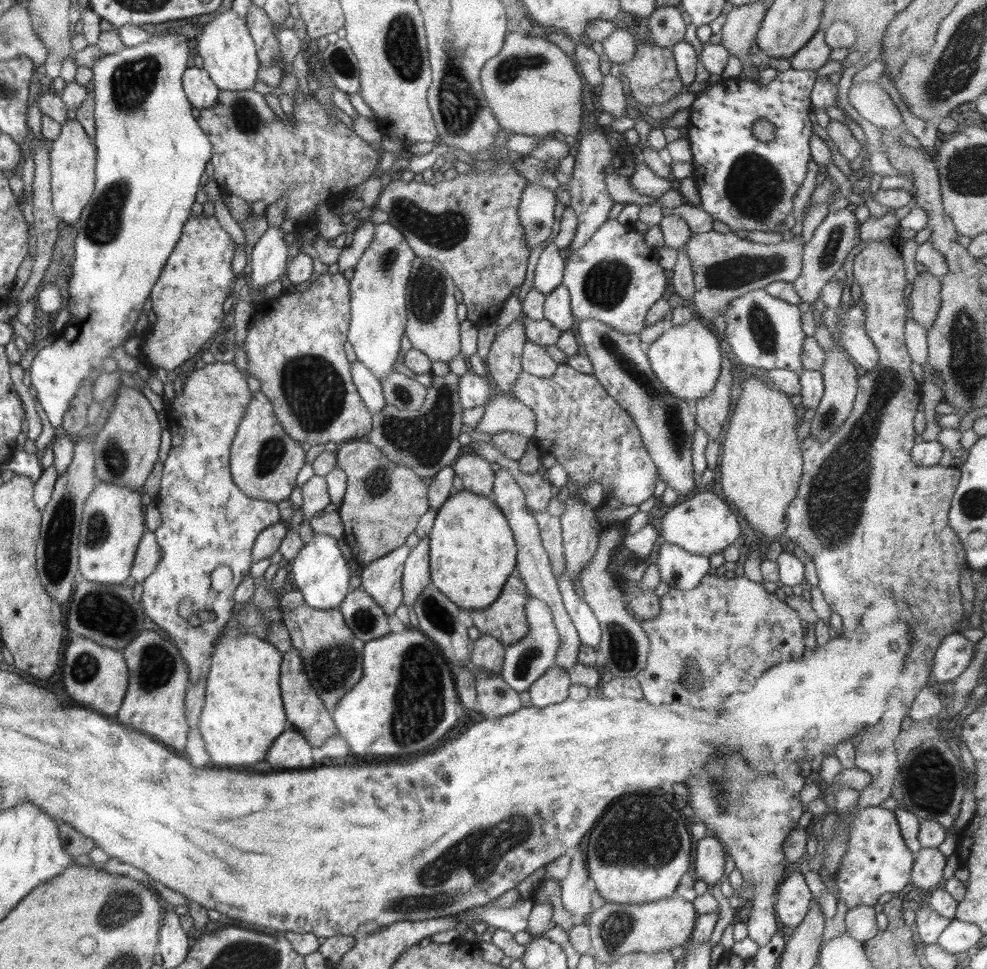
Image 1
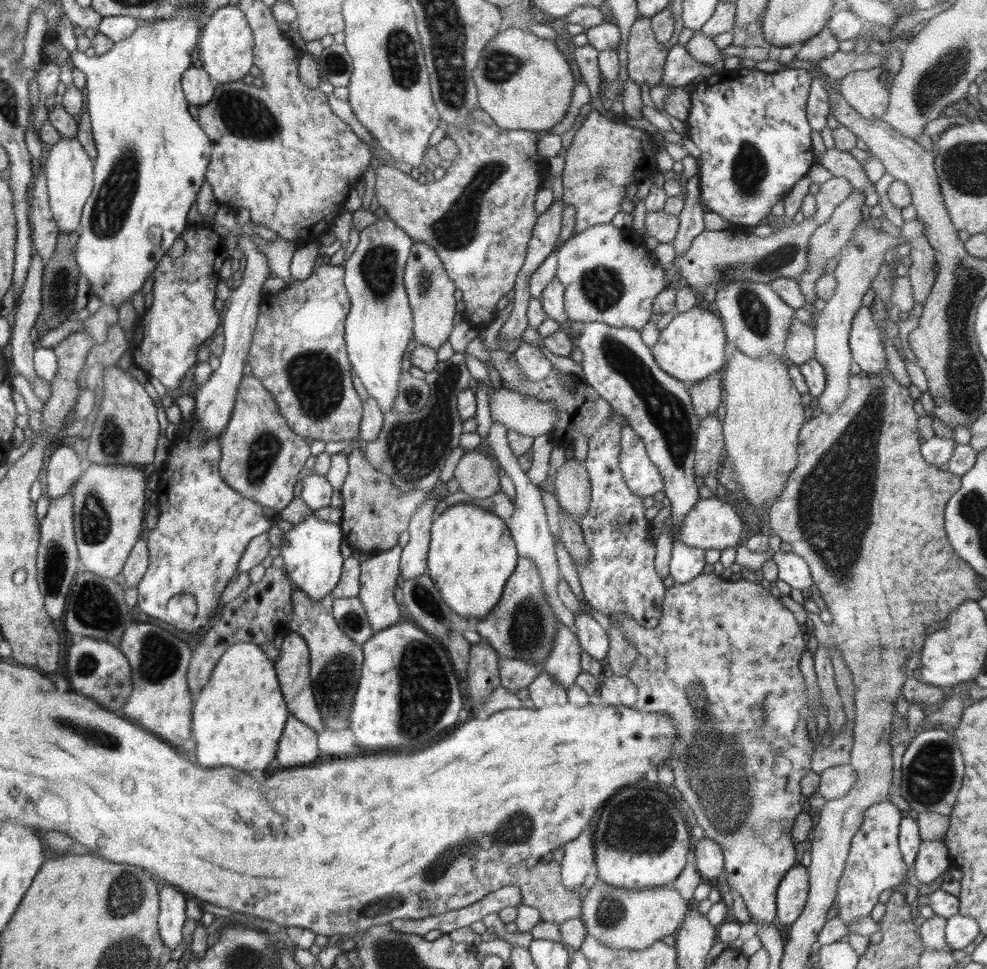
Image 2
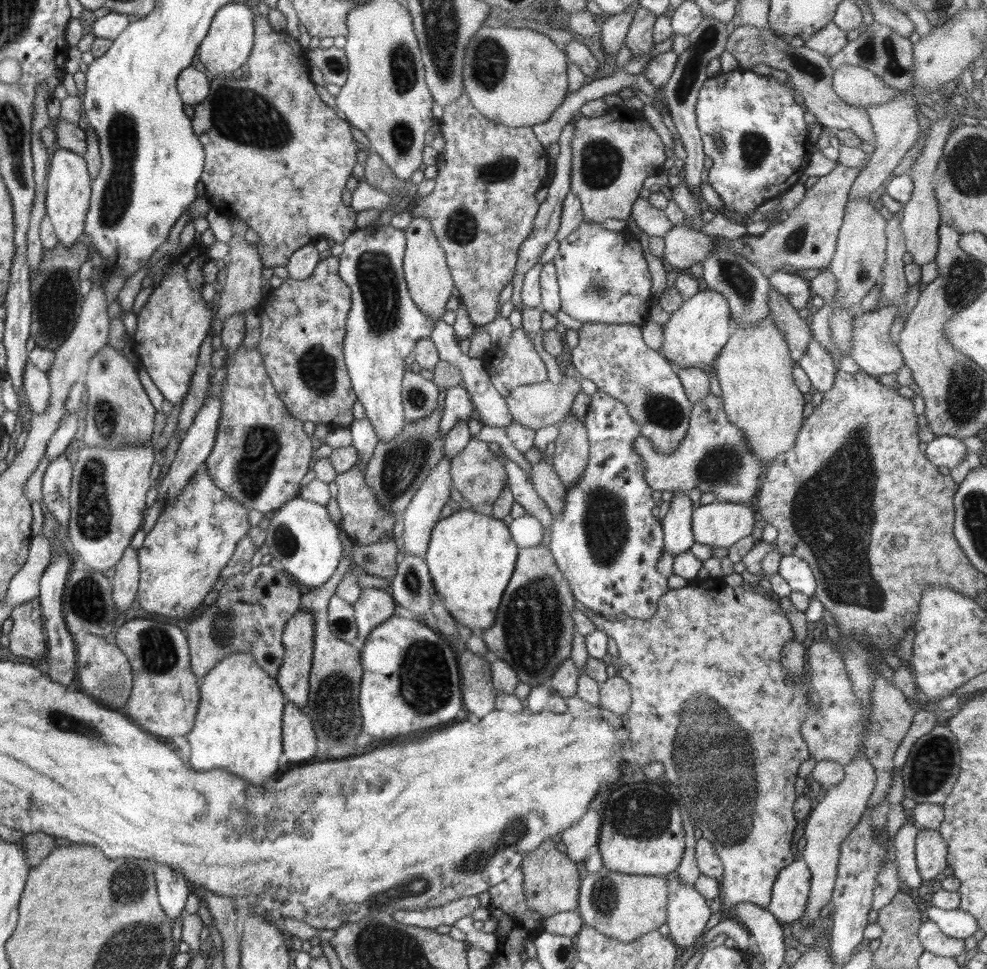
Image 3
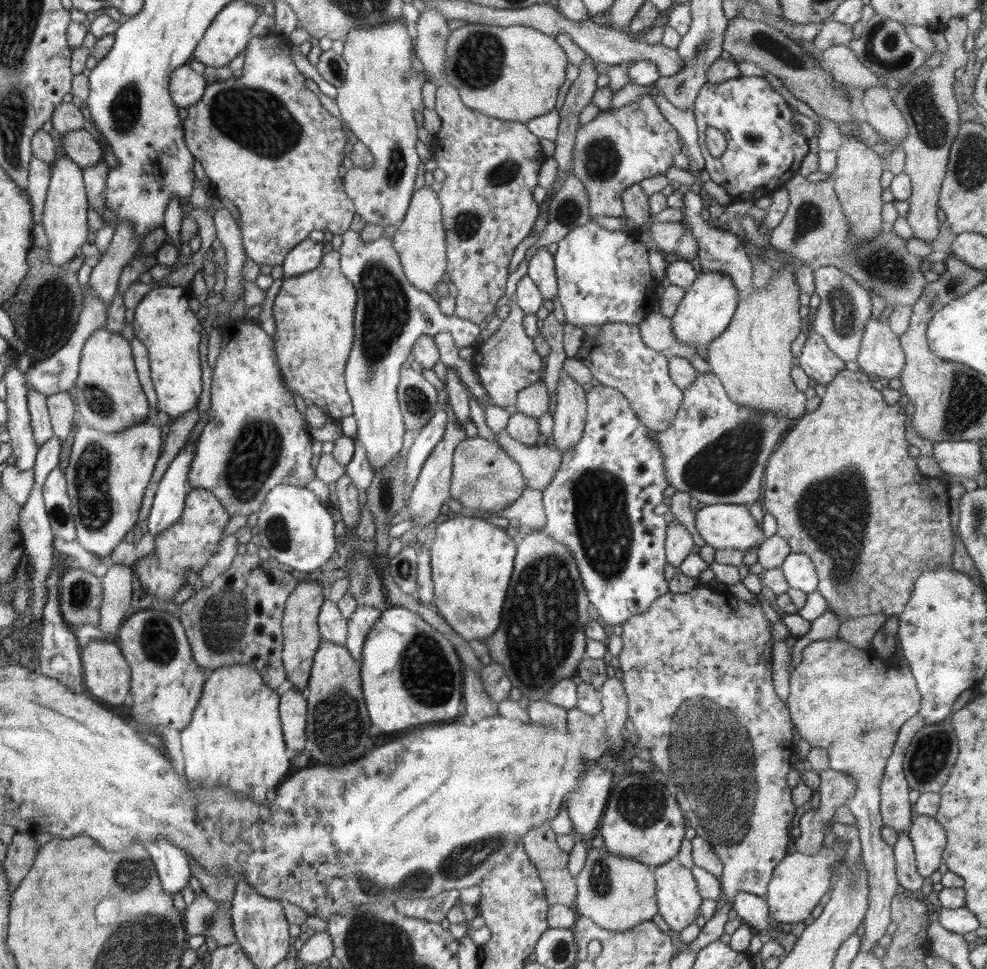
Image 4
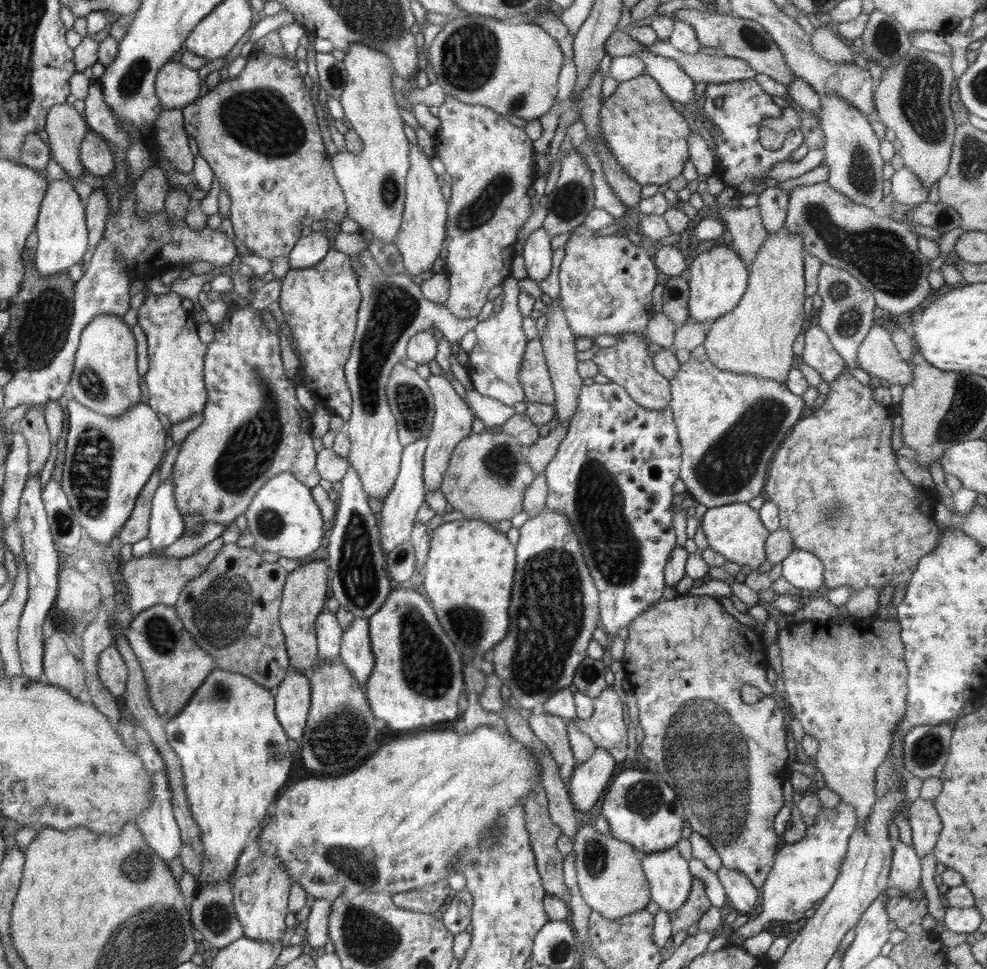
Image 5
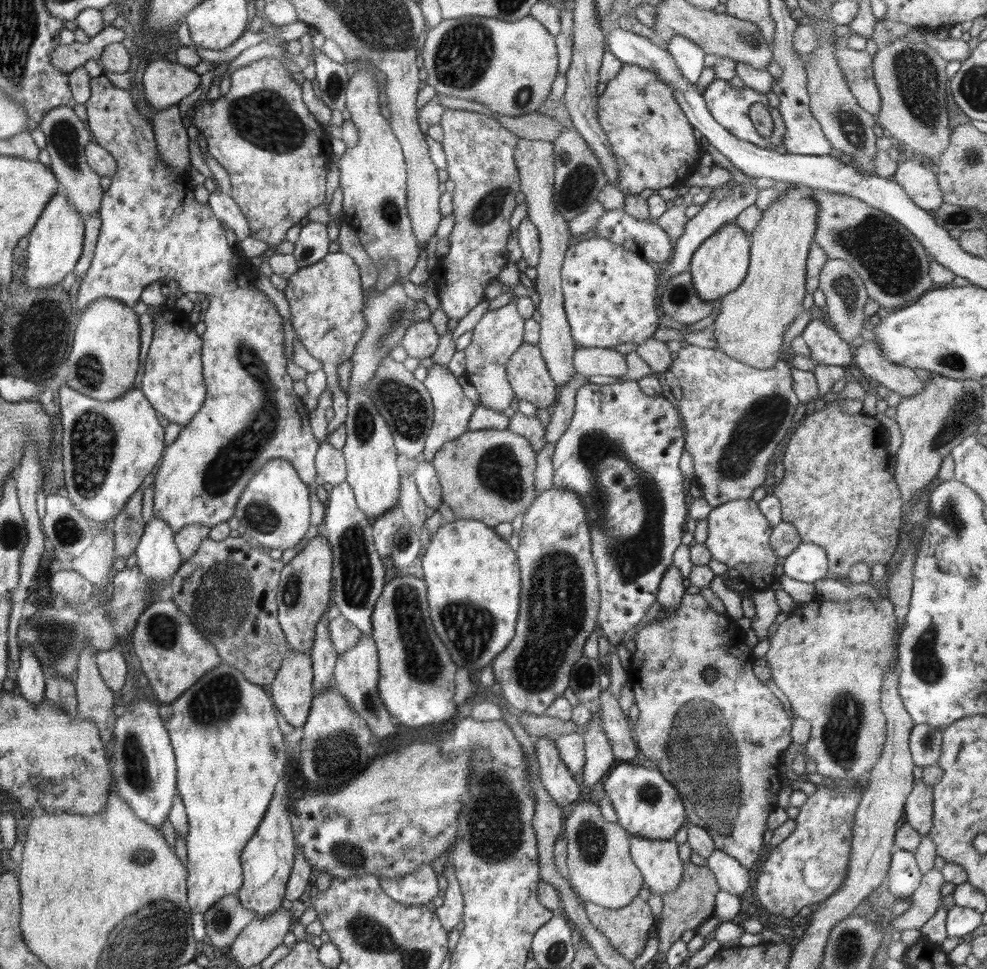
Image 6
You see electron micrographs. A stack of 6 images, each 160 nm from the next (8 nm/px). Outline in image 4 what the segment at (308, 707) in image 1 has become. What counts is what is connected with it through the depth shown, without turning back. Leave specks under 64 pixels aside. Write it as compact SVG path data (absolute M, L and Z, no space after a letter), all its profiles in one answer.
M319 581L299 582L287 598L281 618L283 634L282 663L288 680L300 692L308 684L313 659L321 642L317 618L327 592L323 590L320 584Z

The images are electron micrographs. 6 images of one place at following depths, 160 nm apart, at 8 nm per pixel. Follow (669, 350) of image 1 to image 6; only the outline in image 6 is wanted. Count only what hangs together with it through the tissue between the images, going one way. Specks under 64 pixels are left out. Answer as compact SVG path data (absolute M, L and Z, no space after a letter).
M736 222L722 225L720 231L706 237L698 250L694 251L689 264L689 273L694 289L702 301L712 303L738 289L747 275L749 267L750 235L738 227Z

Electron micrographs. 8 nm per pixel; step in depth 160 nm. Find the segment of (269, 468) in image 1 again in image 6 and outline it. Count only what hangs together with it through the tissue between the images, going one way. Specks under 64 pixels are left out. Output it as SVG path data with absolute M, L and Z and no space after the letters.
M104 74L90 79L90 90L90 98L85 104L88 130L92 141L114 158L118 169L101 201L97 245L90 268L78 286L76 316L82 314L92 302L105 297L134 307L146 286L152 282L162 285L163 280L176 281L184 294L204 293L210 299L204 316L205 331L200 336L205 401L191 422L182 428L174 443L163 450L162 464L153 482L153 514L167 522L174 534L189 524L212 528L234 516L238 499L253 474L273 458L290 461L300 480L314 485L317 476L315 454L320 443L311 430L310 411L296 395L293 380L286 371L283 318L278 314L276 305L256 287L256 261L244 254L237 266L232 265L232 257L238 251L237 243L220 226L211 206L196 201L194 187L187 178L172 173L160 159L151 116L140 115L130 91L116 87Z

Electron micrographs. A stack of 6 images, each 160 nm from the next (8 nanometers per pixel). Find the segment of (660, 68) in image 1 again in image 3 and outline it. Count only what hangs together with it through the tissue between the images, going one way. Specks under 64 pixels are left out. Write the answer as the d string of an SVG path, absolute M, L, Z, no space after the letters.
M638 7L635 10L633 21L630 23L625 45L632 52L631 58L648 54L654 45L653 26L656 22L656 15L645 8Z

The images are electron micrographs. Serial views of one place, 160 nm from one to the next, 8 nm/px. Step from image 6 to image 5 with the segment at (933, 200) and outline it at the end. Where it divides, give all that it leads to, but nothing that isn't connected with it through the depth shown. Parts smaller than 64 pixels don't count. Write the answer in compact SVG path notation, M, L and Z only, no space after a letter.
M905 167L897 170L891 180L891 195L894 201L900 204L919 205L928 200L930 189L926 189L911 170Z

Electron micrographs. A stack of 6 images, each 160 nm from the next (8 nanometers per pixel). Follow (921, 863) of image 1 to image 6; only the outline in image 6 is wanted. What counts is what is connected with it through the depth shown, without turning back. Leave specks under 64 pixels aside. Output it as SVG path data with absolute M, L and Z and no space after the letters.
M924 781L913 783L905 802L906 823L926 836L933 825L933 787Z

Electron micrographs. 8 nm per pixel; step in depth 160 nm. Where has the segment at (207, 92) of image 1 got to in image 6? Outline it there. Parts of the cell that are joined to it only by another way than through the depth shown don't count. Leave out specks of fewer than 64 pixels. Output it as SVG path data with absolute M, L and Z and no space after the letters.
M167 58L150 61L142 76L146 99L157 111L178 105L200 86L200 75Z

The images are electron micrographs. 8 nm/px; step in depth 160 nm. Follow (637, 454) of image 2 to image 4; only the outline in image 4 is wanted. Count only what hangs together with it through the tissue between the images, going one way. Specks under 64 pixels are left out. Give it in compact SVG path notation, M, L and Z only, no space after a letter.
M698 372L696 380L683 390L683 401L672 425L655 437L663 454L667 483L678 492L688 492L691 498L706 505L750 505L757 502L763 491L763 476L768 459L793 423L775 410L756 410L736 404L730 400L720 379L713 372Z

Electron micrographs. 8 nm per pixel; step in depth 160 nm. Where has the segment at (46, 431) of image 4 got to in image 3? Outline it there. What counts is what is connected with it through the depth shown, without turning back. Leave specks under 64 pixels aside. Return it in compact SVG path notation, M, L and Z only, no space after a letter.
M30 360L26 361L23 374L23 389L32 412L42 414L49 403L51 388L47 372L34 366Z

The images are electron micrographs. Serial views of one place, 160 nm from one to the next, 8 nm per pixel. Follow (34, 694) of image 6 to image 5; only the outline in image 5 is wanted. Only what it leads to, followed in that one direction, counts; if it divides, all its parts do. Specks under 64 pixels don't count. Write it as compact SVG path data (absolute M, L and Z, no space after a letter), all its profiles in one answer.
M40 474L30 477L25 484L19 502L15 530L23 537L23 553L29 580L29 595L23 608L19 624L17 646L21 662L22 675L28 680L46 683L44 677L42 625L50 607L54 606L57 595L60 560L52 541L47 512L41 497Z

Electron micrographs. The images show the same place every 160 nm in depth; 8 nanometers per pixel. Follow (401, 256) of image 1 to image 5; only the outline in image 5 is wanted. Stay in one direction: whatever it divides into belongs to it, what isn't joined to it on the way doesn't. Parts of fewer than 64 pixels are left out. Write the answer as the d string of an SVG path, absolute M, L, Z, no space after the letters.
M368 249L357 254L353 271L360 288L360 308L357 312L355 339L345 363L345 377L351 392L351 417L345 430L351 442L349 463L357 470L367 497L384 500L394 486L401 465L403 446L399 441L396 417L390 410L385 393L392 369L407 354L410 338L421 330L438 330L452 345L467 332L474 332L479 320L459 319L446 305L422 296L420 285L414 284L406 273L387 275L380 269Z

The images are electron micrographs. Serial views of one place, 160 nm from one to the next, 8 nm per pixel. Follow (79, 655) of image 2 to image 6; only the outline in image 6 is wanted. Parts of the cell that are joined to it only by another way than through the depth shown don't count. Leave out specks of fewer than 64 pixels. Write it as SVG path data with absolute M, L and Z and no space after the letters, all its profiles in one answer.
M113 649L102 650L95 654L95 660L106 686L113 692L120 691L128 676L128 665L123 654Z

